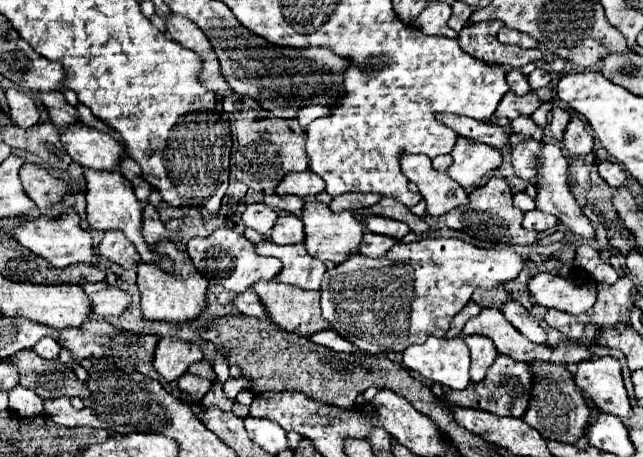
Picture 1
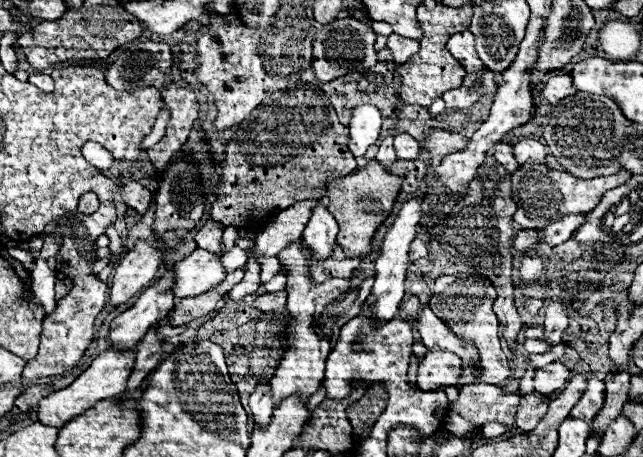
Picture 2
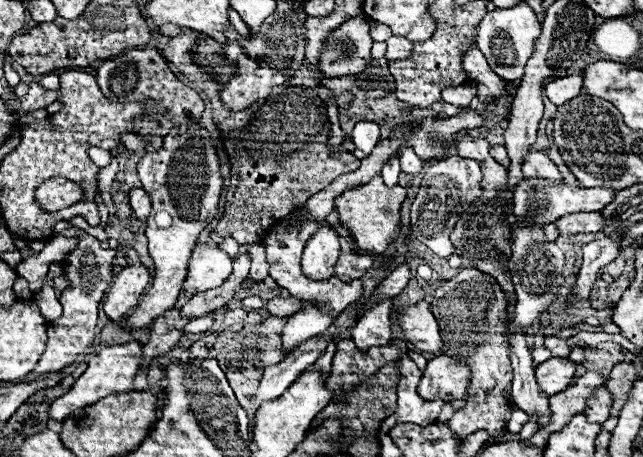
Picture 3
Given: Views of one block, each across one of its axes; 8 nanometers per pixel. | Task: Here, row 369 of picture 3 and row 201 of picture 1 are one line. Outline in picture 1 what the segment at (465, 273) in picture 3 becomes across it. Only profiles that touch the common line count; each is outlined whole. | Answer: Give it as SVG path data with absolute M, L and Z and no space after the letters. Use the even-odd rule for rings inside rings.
M492 176L484 186L478 186L470 192L470 202L468 202L466 210L464 210L464 206L450 210L450 214L444 216L444 222L448 228L460 230L460 232L468 230L466 232L468 236L474 236L482 242L528 246L536 240L536 234L522 228L522 216L524 216L524 212L514 208L514 204L512 204L512 192L510 192L510 186L506 184L506 180Z

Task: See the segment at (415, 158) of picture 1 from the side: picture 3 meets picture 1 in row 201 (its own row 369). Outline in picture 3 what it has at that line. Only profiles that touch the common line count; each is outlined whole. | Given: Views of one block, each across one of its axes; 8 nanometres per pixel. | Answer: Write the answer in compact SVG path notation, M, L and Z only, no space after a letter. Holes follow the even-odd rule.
M440 354L428 360L428 366L418 384L418 394L426 400L466 398L468 380L470 370L466 364L460 364L458 360Z

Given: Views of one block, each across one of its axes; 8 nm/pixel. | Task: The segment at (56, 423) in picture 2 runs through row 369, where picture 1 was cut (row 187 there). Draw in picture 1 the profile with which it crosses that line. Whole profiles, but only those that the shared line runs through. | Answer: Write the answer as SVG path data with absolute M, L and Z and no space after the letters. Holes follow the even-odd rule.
M84 170L86 174L86 186L88 186L88 194L86 194L86 212L88 212L88 224L90 228L96 230L122 230L126 234L126 238L136 246L138 254L142 256L142 260L146 264L156 264L162 270L172 270L174 262L164 256L158 254L148 242L144 242L142 236L142 202L134 196L132 184L120 174L120 172L98 172L98 170Z

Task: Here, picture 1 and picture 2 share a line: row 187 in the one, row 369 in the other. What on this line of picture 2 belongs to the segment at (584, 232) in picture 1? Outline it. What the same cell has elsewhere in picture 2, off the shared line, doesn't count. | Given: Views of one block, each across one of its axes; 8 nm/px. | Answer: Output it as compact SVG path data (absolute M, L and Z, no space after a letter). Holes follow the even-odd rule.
M550 362L544 368L538 368L534 374L534 390L540 394L552 394L562 390L564 384L570 380L570 370L560 362Z

